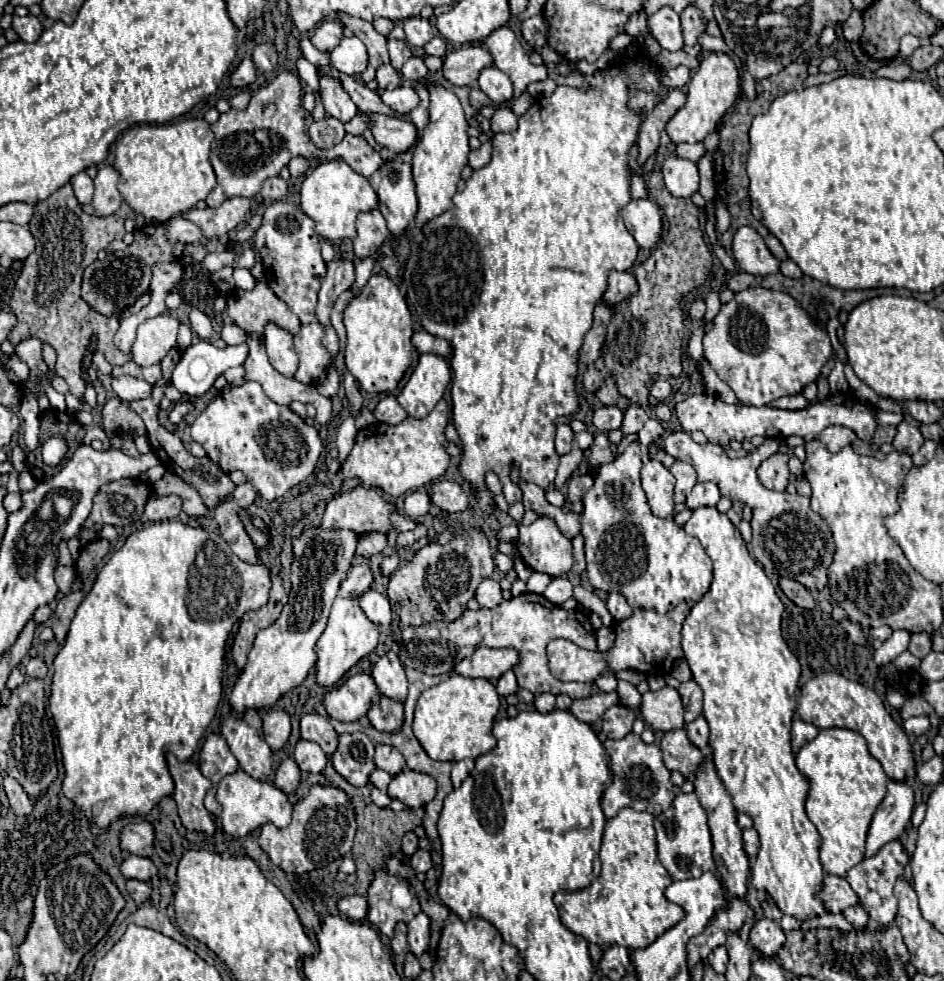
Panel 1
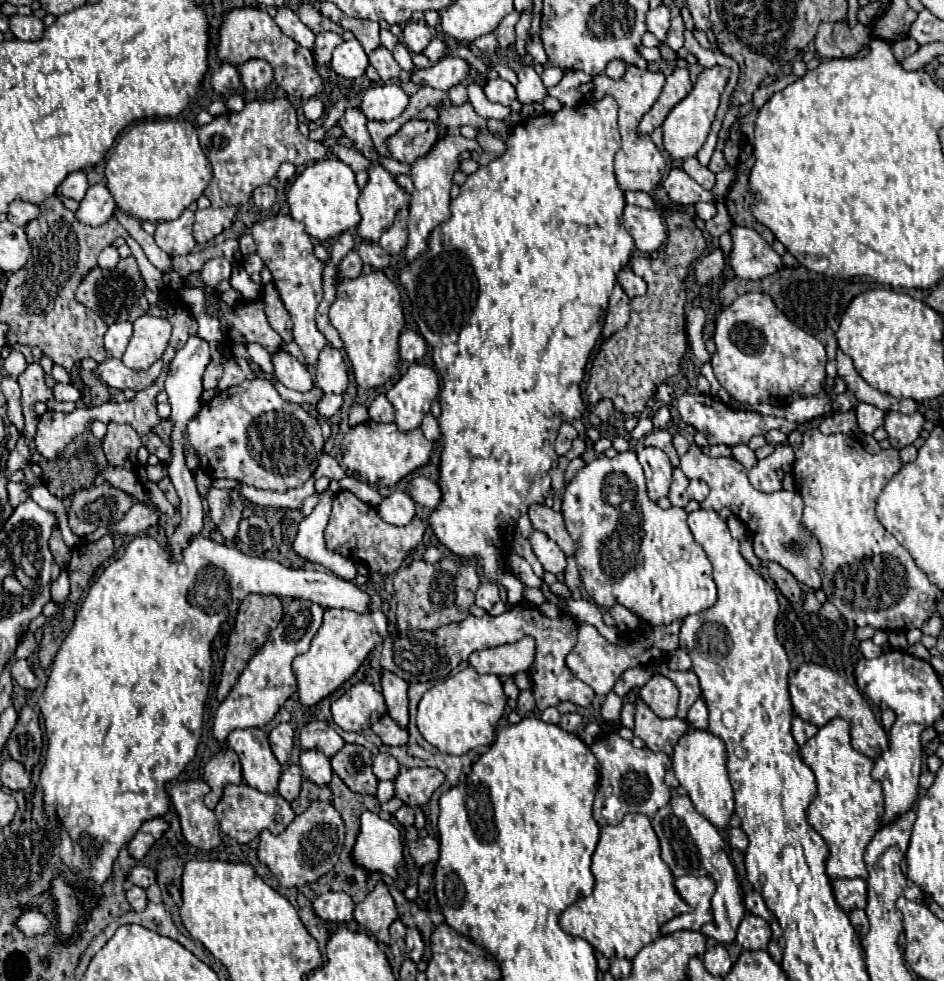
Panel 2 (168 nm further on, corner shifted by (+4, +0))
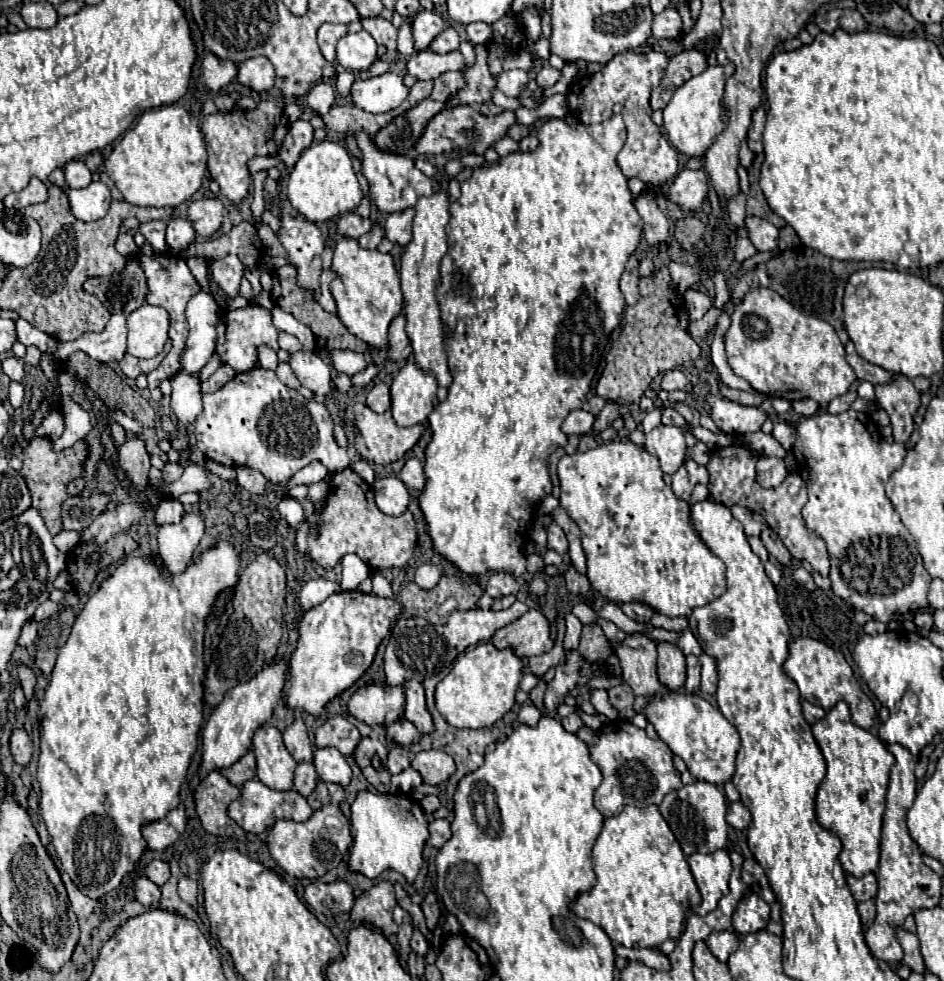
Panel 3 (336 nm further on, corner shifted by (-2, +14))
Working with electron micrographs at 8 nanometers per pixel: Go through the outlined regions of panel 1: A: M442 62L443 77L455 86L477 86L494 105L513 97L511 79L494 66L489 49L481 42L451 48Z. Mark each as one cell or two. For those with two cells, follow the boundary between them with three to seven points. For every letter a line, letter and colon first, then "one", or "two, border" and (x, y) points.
A: two, border (493, 66), (489, 65), (480, 70), (476, 79), (477, 85)

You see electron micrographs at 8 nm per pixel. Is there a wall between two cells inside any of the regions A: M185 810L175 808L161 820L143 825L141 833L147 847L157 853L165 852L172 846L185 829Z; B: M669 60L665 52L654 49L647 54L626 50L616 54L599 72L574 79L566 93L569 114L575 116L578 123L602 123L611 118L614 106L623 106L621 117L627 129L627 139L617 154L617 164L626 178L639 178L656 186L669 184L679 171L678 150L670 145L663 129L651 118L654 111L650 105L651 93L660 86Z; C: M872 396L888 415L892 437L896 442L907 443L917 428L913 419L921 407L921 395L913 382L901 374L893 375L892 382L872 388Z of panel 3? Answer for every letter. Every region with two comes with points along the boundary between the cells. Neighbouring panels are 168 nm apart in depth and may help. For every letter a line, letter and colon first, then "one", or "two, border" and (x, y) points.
A: one
B: one
C: one

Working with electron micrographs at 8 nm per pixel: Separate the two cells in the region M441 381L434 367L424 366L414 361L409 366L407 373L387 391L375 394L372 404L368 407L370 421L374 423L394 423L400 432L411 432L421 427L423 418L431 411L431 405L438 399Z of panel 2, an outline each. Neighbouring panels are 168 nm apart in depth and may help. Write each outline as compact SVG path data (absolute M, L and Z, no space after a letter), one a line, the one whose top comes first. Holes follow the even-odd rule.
M414 361L407 373L387 391L386 396L395 409L395 421L400 432L421 427L423 418L438 399L441 381L434 367Z
M386 393L375 394L372 404L368 407L370 421L374 423L394 423L395 409L389 402Z

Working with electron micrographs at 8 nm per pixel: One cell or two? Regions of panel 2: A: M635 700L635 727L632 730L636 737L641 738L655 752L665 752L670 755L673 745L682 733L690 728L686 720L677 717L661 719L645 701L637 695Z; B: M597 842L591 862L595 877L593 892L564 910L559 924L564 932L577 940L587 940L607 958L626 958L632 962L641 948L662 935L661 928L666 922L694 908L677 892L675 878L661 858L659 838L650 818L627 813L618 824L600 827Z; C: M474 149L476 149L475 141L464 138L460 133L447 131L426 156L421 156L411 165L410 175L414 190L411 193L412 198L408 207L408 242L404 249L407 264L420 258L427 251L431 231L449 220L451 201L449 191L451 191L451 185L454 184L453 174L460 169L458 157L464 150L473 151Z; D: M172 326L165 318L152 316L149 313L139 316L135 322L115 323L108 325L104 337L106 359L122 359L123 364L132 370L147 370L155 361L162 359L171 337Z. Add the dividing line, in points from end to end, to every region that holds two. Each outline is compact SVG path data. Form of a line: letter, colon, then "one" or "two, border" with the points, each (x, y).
A: one
B: one
C: one
D: two, border (132, 322), (132, 332), (121, 356), (122, 358)

